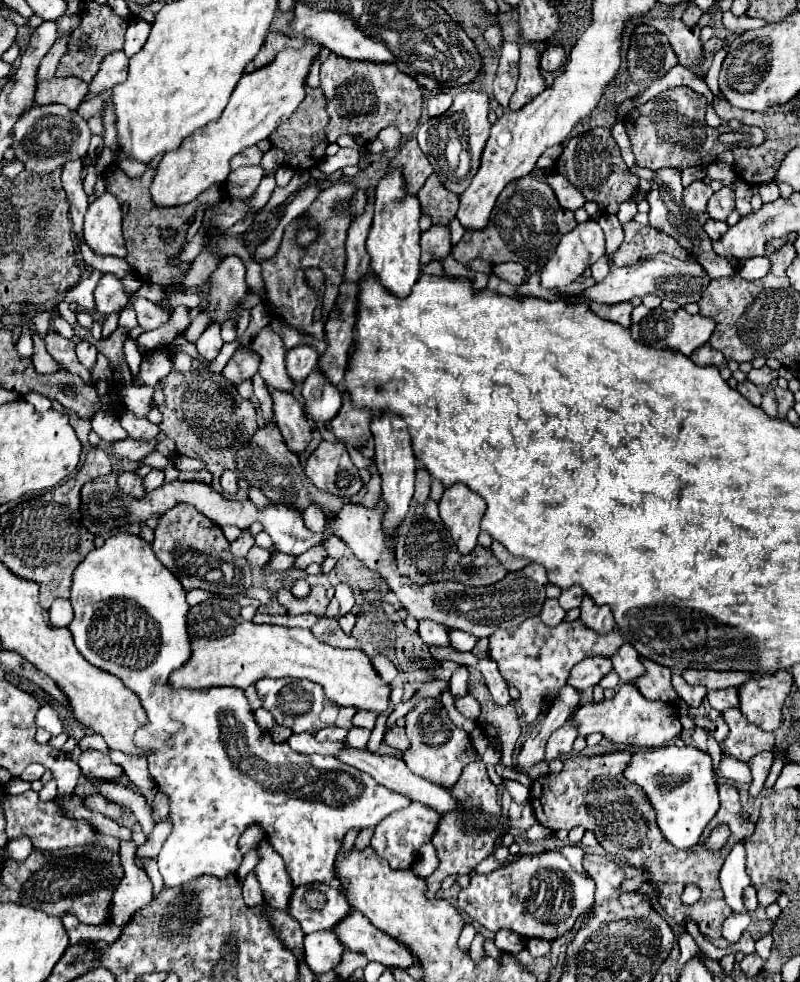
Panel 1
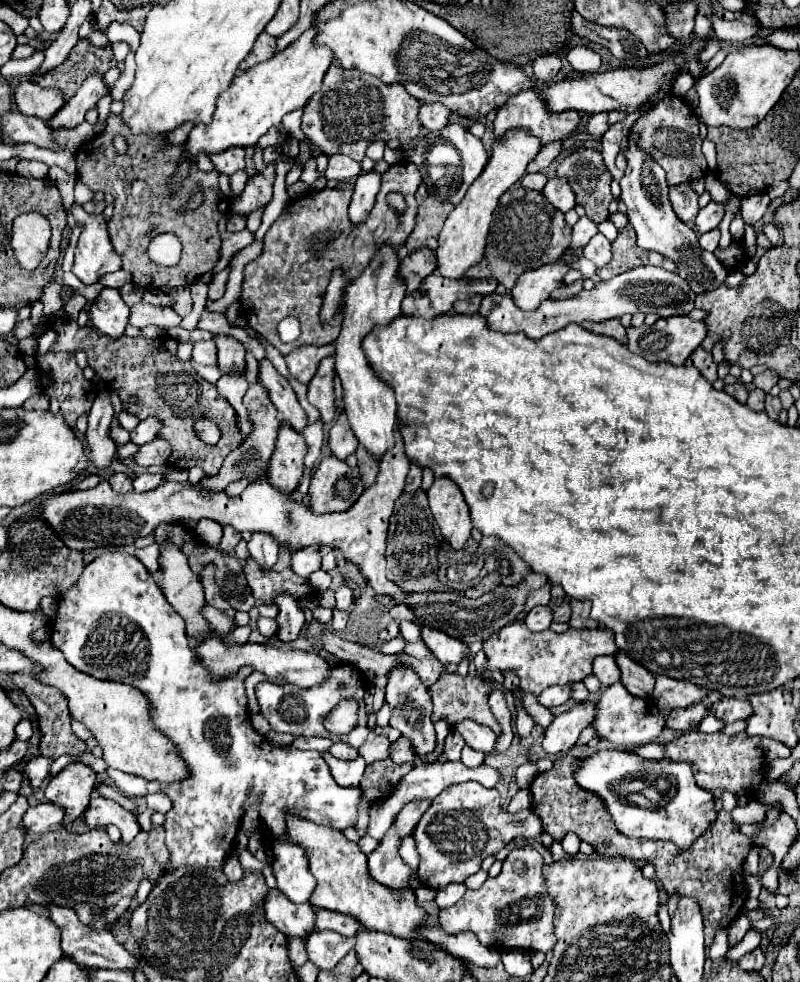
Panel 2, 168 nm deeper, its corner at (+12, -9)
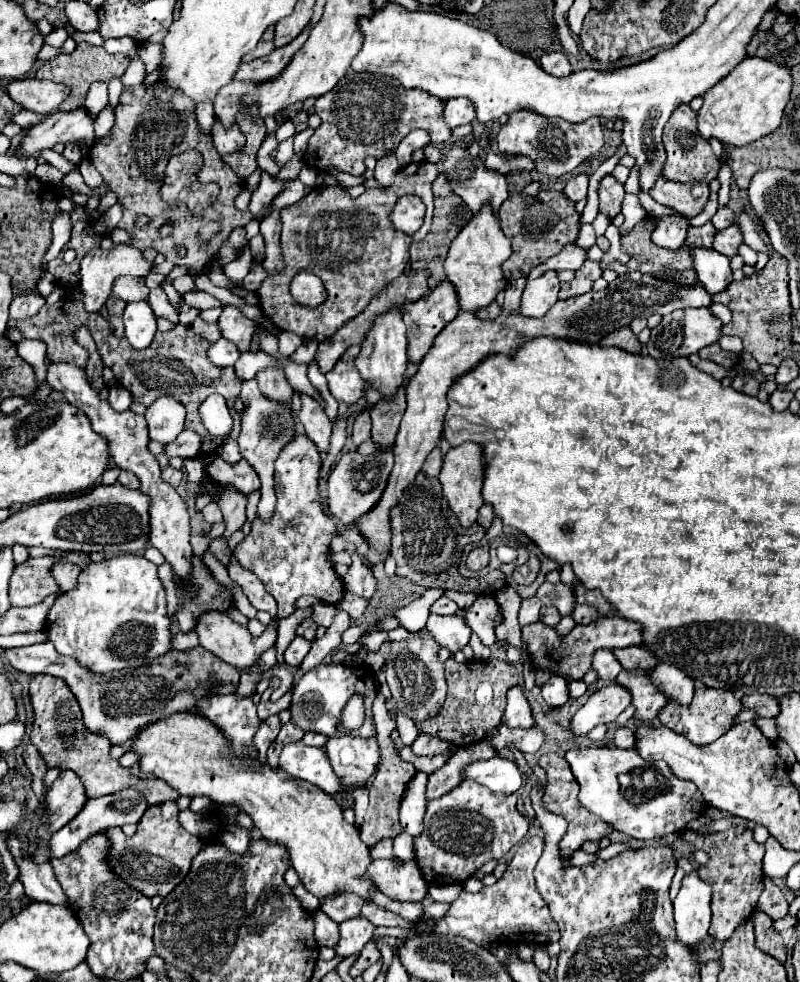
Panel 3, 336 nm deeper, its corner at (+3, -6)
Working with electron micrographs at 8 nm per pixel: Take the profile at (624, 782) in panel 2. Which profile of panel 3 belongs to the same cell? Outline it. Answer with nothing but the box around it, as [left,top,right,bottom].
[565,746,705,840]

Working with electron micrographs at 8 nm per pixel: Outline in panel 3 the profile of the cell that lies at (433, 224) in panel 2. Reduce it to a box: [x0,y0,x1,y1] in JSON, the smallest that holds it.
[411,174,473,290]

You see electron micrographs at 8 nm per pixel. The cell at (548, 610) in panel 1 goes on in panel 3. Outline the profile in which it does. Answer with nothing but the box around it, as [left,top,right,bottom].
[541,606,561,628]

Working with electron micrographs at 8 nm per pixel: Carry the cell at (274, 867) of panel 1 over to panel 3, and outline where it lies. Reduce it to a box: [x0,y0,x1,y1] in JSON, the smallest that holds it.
[309,910,339,948]

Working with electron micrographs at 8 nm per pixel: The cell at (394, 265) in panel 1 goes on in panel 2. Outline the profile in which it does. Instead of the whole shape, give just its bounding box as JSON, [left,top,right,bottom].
[334,245,406,461]

